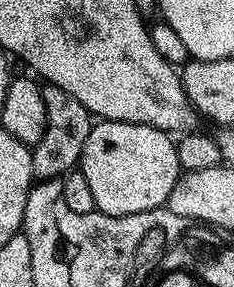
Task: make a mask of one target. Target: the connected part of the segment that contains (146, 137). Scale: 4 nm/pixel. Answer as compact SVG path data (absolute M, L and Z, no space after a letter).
M99 120L90 126L80 171L88 179L94 207L99 213L119 217L161 209L180 176L178 146L171 134L156 127Z

